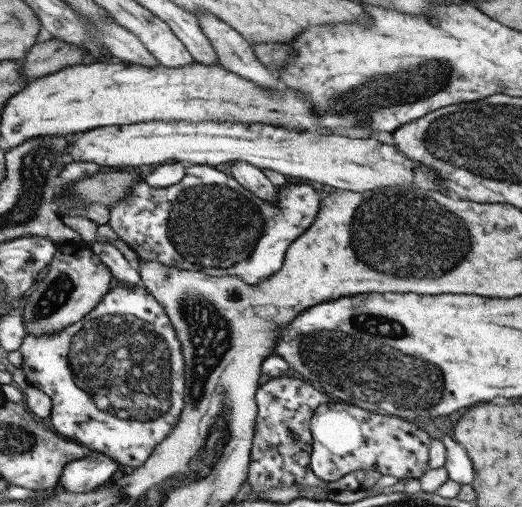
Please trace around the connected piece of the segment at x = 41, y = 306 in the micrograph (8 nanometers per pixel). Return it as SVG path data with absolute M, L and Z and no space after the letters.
M58 245L41 282L29 295L20 298L26 334L46 335L77 322L103 298L109 290L111 277L111 272L88 246Z

